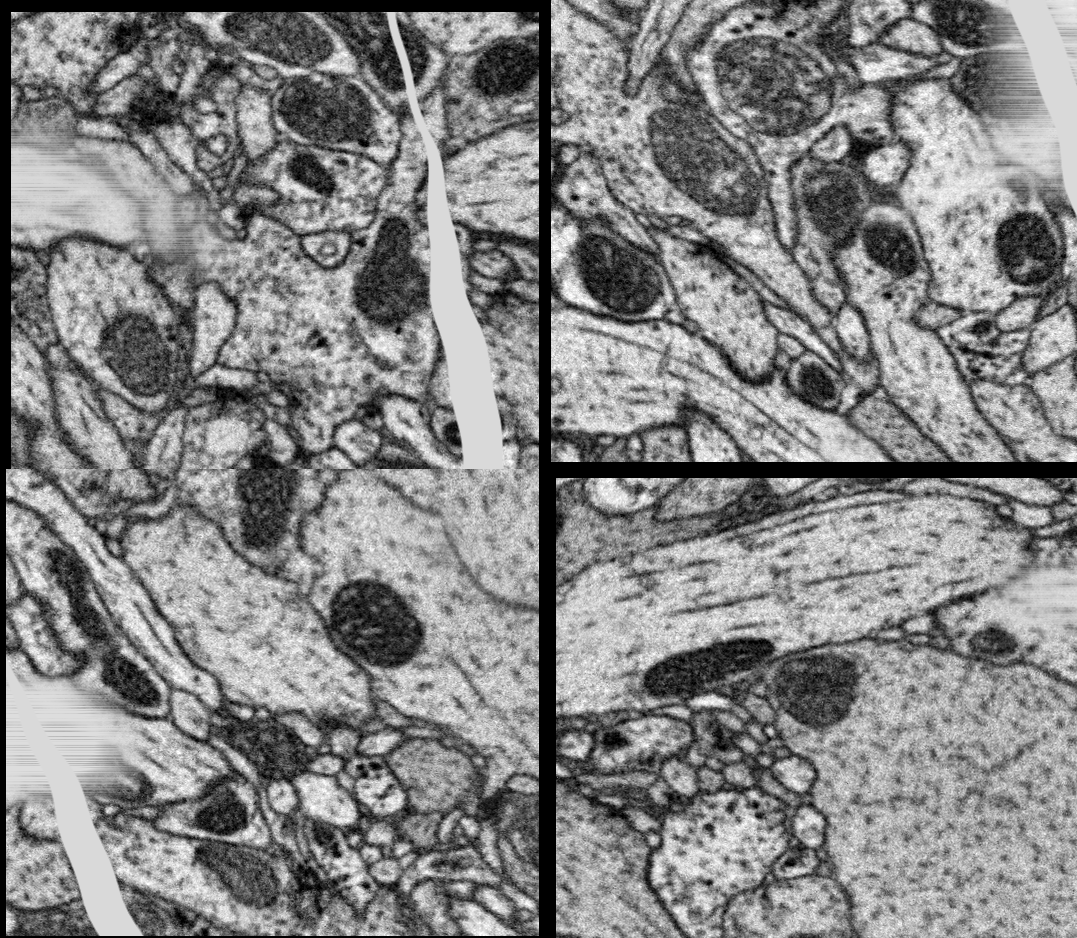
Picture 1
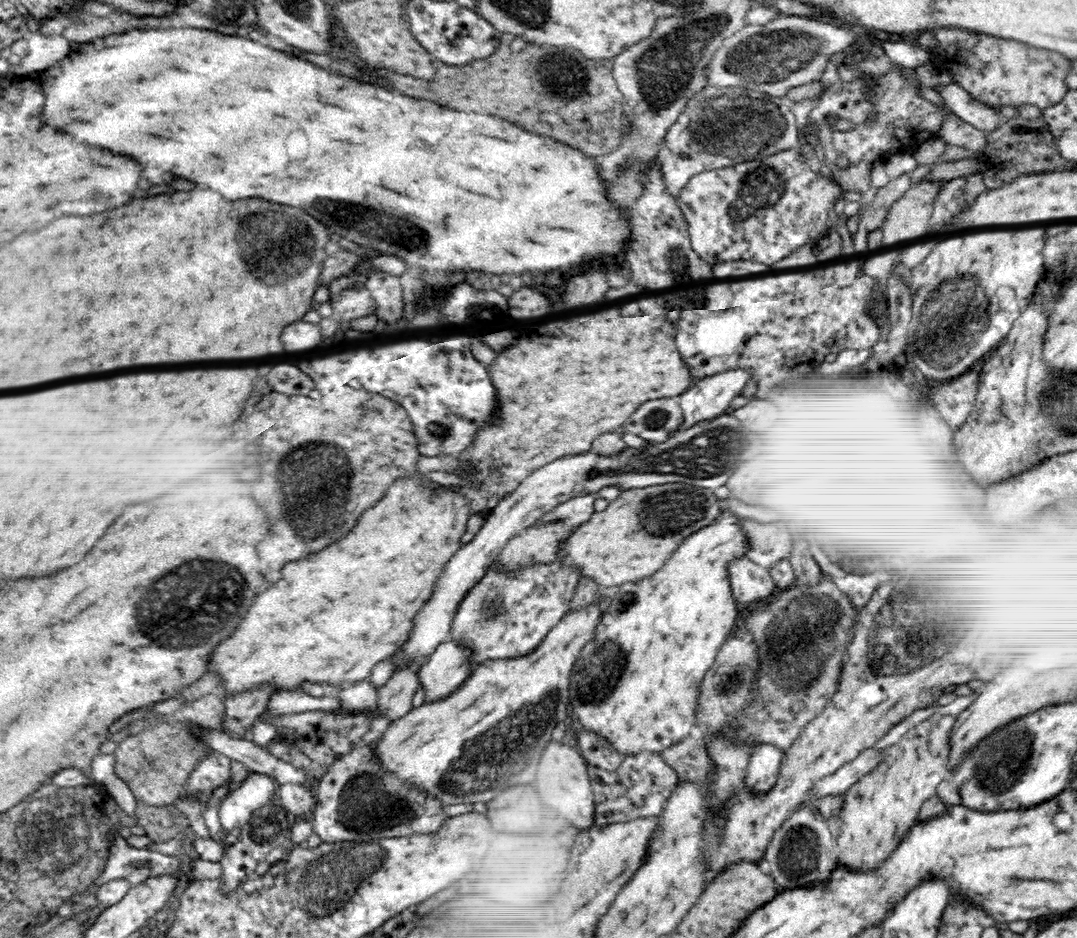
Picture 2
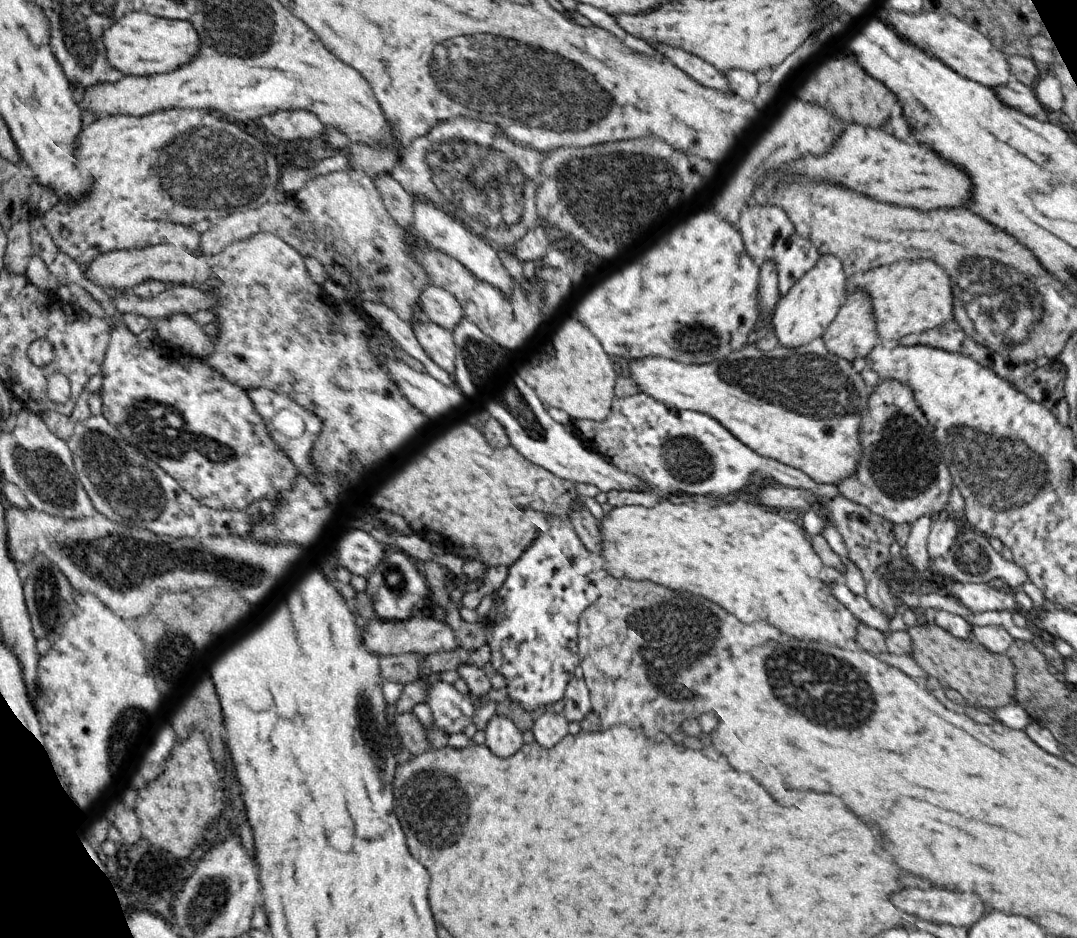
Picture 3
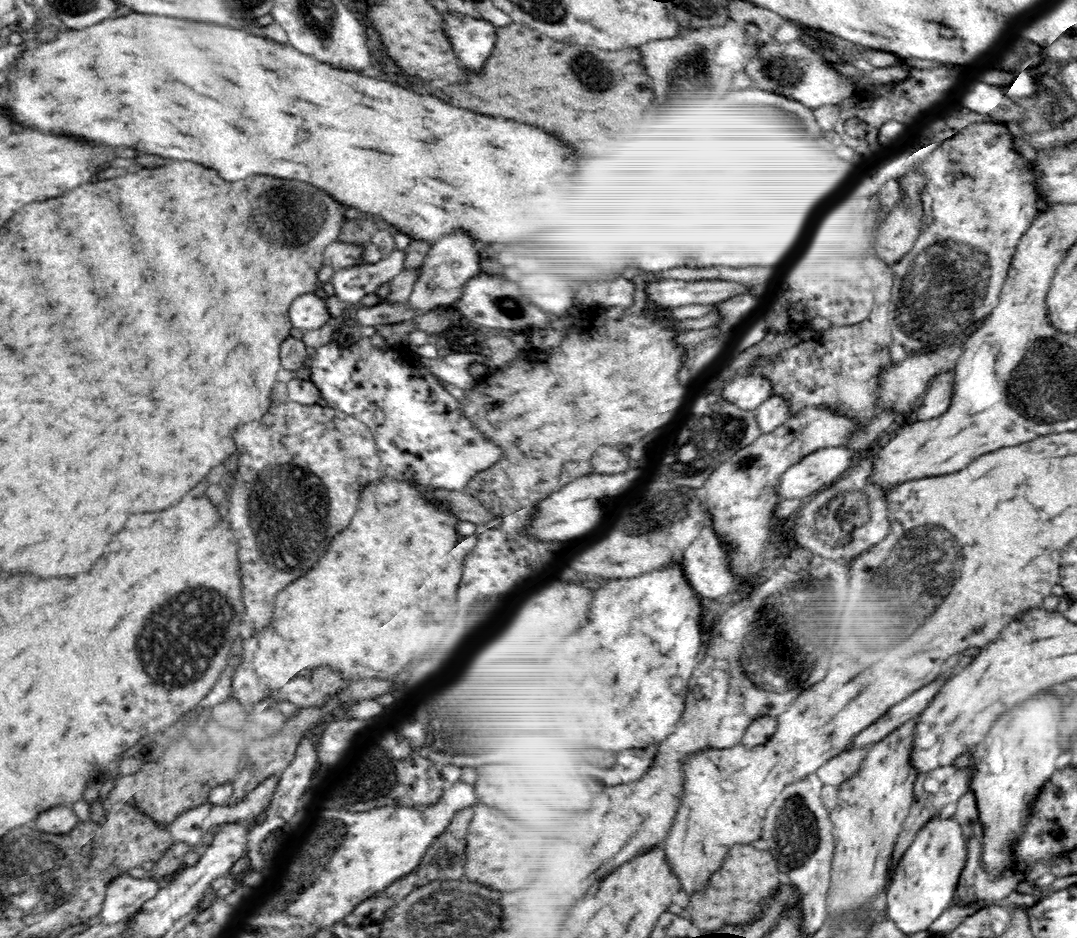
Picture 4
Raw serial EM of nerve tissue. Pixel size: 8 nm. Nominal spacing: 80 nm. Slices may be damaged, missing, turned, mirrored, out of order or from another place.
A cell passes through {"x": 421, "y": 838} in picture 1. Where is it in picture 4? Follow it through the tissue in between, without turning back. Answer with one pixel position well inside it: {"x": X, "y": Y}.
{"x": 53, "y": 874}

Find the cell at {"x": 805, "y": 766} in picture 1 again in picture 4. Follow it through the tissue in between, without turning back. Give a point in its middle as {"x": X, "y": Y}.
{"x": 311, "y": 311}

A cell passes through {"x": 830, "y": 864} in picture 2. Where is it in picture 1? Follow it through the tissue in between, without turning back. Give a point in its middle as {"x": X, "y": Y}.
{"x": 814, "y": 381}

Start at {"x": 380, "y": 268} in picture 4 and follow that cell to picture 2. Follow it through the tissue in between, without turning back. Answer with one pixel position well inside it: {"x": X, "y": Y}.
{"x": 352, "y": 304}

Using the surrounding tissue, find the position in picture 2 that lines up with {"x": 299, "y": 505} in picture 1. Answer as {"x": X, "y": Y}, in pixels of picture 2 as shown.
{"x": 284, "y": 496}

